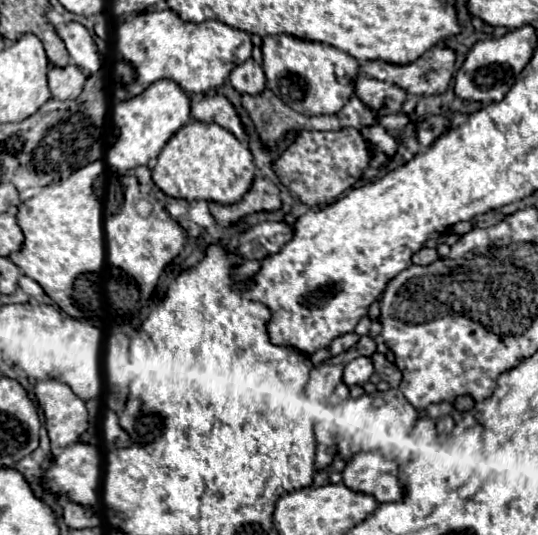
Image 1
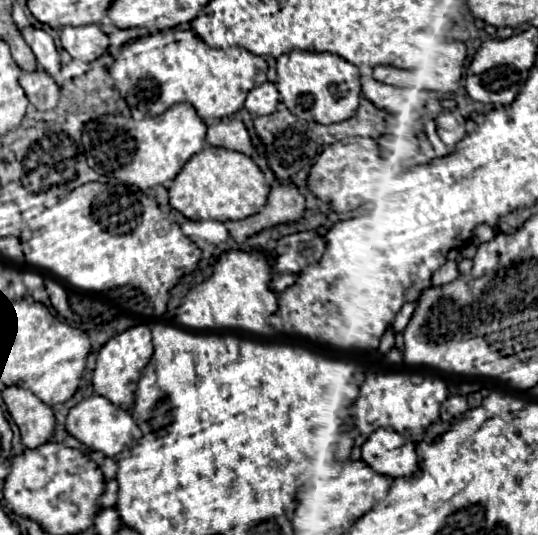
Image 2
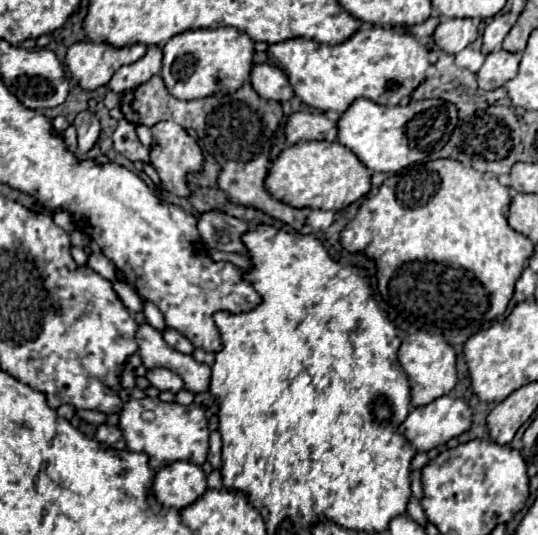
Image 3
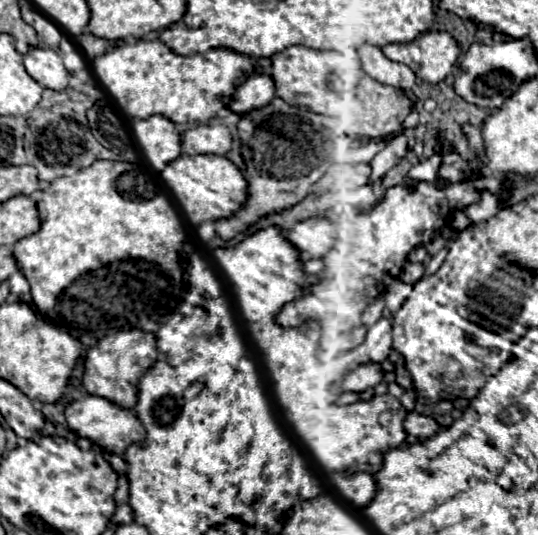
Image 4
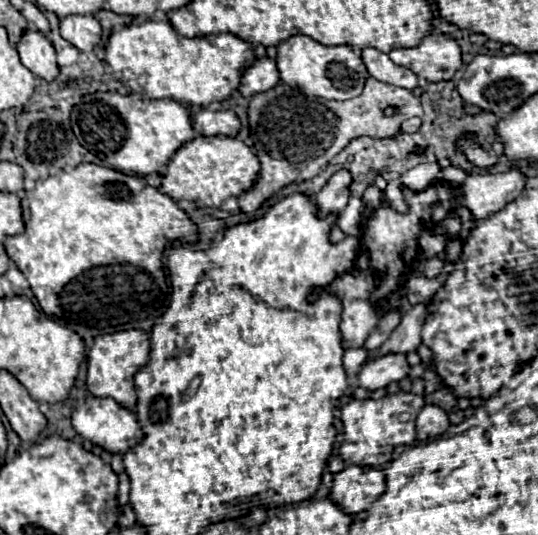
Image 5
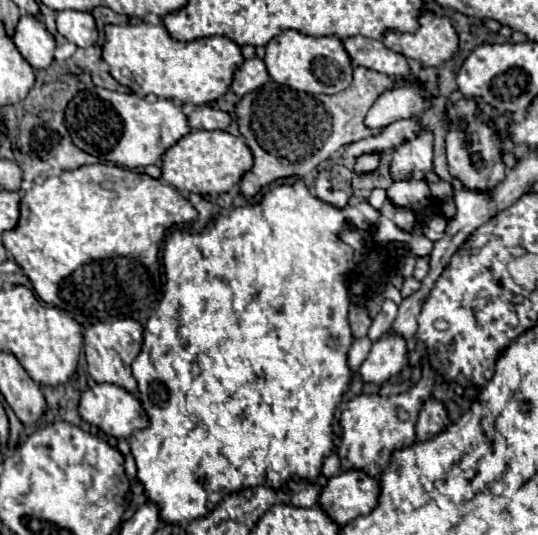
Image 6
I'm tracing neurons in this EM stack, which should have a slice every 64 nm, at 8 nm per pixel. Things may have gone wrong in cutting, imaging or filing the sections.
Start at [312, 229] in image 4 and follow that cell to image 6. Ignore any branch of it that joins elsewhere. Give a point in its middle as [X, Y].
[333, 187]

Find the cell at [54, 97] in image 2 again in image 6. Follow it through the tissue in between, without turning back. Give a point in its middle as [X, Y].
[35, 43]

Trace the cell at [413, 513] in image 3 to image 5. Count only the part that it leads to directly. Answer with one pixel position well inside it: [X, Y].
[127, 518]

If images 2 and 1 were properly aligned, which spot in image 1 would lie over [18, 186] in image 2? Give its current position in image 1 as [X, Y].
[18, 167]

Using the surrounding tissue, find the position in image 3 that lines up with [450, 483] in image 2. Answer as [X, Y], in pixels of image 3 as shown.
[112, 514]

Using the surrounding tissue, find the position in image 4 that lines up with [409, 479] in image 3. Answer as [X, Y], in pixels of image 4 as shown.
[124, 486]

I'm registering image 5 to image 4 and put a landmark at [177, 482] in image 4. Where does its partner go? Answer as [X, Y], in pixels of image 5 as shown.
[167, 489]

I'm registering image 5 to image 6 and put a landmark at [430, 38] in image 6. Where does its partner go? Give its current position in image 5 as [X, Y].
[430, 50]

